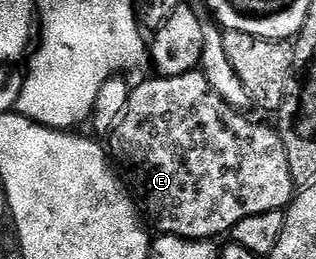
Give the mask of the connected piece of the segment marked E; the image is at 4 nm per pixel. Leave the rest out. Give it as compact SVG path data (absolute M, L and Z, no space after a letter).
M201 70L180 73L180 77L153 78L144 80L139 87L131 86L122 115L109 132L108 154L145 222L154 226L158 235L214 241L244 217L290 206L296 184L288 169L288 153L271 124L257 123L249 119L249 114L232 109L210 88Z

